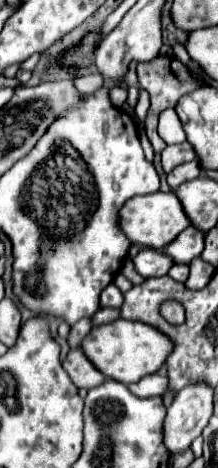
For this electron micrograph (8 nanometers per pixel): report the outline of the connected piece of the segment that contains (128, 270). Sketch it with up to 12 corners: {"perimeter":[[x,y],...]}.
{"perimeter":[[124,260],[120,270],[132,284],[144,282],[132,260]]}

